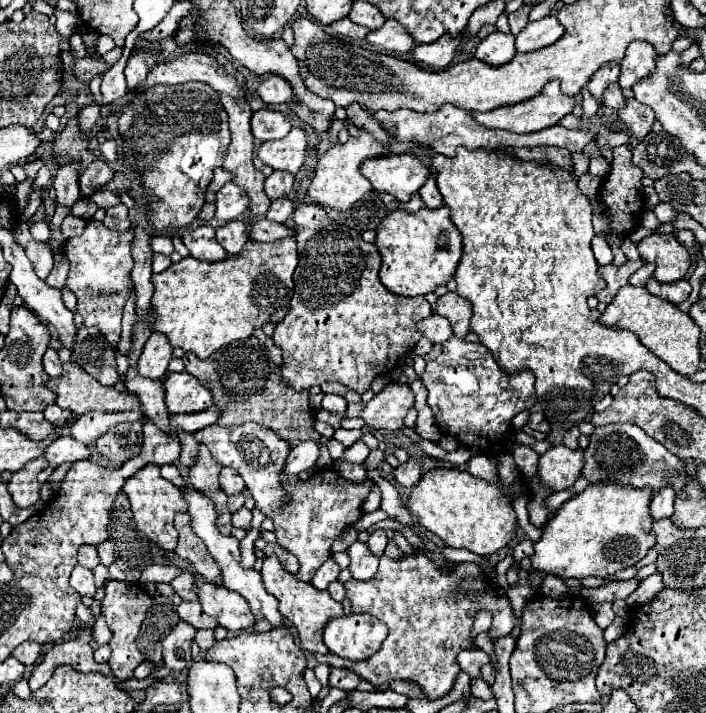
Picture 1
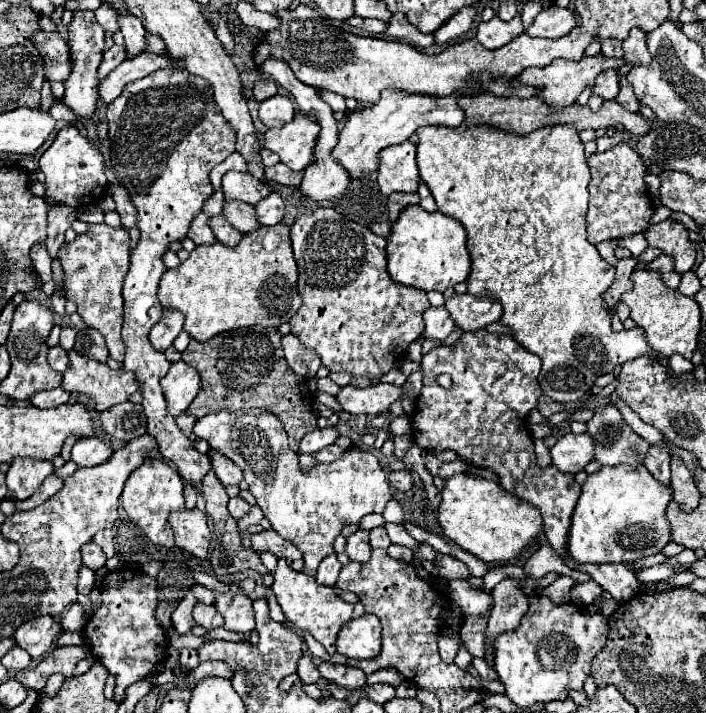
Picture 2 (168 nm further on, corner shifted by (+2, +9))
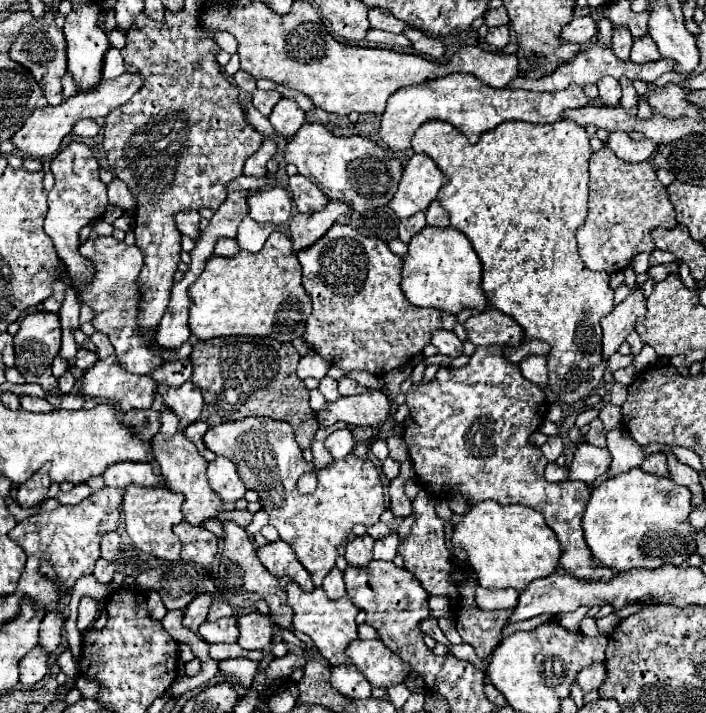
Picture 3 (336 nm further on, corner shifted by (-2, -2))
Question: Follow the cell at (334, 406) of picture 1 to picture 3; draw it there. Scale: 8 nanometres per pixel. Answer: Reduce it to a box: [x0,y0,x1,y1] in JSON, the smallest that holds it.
[318,378,340,402]

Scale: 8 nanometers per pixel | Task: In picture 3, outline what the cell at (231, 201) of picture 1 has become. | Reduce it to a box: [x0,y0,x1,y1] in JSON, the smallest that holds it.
[248,188,290,224]

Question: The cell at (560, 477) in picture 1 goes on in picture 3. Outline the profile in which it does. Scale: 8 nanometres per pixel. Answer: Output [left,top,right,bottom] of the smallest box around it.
[568,442,610,484]

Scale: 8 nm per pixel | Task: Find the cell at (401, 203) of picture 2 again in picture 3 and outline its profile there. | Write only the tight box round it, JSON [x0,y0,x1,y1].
[398,212,426,244]

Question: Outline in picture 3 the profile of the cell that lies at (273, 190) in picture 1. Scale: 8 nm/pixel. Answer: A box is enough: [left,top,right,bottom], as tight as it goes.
[288,174,328,212]

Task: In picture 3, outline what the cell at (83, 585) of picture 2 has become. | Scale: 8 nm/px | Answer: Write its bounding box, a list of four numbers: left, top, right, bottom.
[78,596,98,632]

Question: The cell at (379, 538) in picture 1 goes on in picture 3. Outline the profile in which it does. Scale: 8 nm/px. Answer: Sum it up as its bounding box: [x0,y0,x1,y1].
[374,532,400,560]

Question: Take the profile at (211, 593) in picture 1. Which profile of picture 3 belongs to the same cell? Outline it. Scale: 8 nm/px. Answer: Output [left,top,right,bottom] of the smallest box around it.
[236,612,272,650]

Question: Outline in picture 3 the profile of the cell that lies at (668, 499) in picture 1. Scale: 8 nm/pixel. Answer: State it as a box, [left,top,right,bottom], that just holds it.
[640,452,668,476]

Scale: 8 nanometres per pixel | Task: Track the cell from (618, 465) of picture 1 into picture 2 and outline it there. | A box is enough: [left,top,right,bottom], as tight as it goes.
[586,405,648,465]

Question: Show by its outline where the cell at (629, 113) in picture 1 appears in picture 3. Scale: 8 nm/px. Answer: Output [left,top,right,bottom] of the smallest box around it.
[620,78,638,116]

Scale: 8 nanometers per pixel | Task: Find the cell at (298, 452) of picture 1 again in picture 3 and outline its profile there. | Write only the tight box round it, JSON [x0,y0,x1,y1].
[324,428,354,460]

